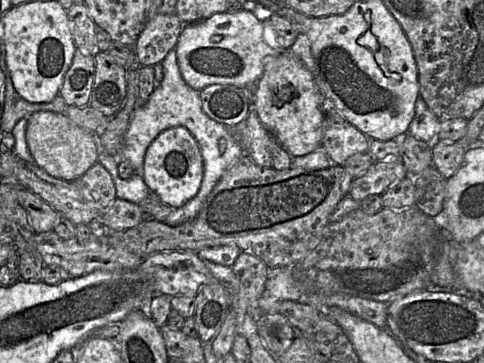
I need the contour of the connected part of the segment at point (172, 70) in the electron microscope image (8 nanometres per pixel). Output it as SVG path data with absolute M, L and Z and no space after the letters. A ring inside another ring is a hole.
M176 48L172 49L161 62L163 80L151 94L147 103L135 109L125 135L121 155L117 160L128 161L135 175L142 176L144 157L151 142L164 130L183 126L199 145L203 160L203 179L198 193L177 209L173 209L164 221L174 227L194 219L200 212L207 197L224 173L243 155L244 150L230 134L228 127L209 118L202 110L199 91L191 88L183 79L177 61Z

